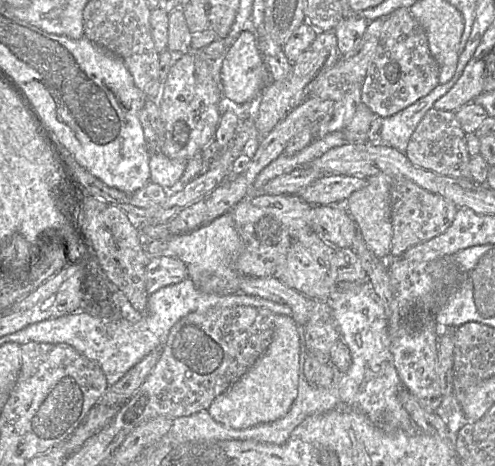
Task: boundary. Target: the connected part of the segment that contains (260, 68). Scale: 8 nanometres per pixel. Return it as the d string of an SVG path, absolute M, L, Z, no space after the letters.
M243 31L222 60L223 97L243 104L262 95L271 82L254 32Z

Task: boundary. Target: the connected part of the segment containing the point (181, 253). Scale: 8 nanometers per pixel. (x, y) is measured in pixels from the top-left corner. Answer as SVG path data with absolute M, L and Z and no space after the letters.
M226 212L206 226L189 233L169 237L163 256L178 258L184 262L188 269L189 278L198 289L203 291L201 280L208 274L226 278L240 275L236 272L234 265L242 249L243 242L235 229L232 214Z

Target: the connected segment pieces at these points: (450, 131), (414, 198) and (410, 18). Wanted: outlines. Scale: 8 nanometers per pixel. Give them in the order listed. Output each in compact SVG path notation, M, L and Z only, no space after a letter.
M432 107L412 134L406 149L406 156L417 167L454 178L471 179L467 149L467 135L462 130L454 112Z
M395 178L391 187L391 255L400 257L411 247L445 232L452 224L457 210L455 204L441 195L429 192L409 179Z
M399 8L386 19L381 40L362 86L362 103L380 118L392 116L428 95L439 85L439 65L432 56L427 34L409 8Z

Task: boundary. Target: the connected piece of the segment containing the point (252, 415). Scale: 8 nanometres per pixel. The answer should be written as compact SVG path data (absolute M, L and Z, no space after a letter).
M276 315L270 345L255 364L225 392L217 396L207 411L211 417L233 429L244 429L283 417L298 393L300 339L291 316Z

